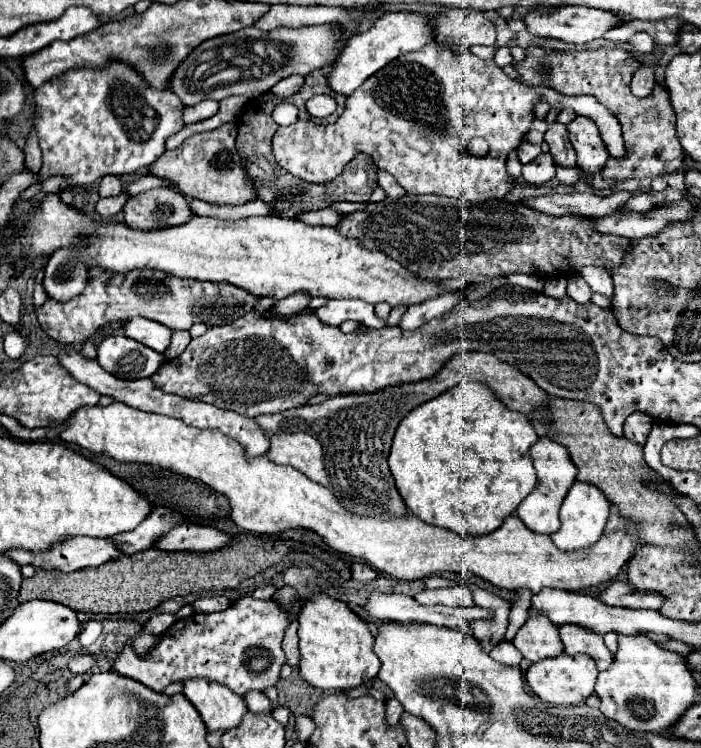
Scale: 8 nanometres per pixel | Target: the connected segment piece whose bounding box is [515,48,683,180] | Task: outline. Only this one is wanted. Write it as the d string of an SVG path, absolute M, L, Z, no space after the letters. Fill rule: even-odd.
M529 48L527 58L523 62L515 64L515 68L527 84L545 84L547 82L559 94L567 94L567 96L589 94L589 96L595 96L603 106L609 108L611 114L617 116L617 120L623 128L627 156L623 160L609 158L607 166L603 168L603 178L617 178L617 180L653 178L653 176L669 174L669 172L683 166L683 148L681 148L681 144L677 140L677 134L675 134L675 128L673 128L675 126L675 116L673 116L671 104L669 104L669 94L661 86L655 86L651 96L635 98L629 90L629 78L639 68L639 60L631 58L625 50L621 50L621 48L599 48L599 50L581 50L581 52L543 52L539 48ZM543 70L549 72L549 78L543 76Z

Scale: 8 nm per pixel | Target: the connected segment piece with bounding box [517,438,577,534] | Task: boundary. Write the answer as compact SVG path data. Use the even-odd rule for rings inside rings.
M537 440L531 450L529 450L535 470L537 470L537 486L533 488L533 492L519 504L517 508L517 516L525 522L525 526L529 530L535 530L539 534L553 534L559 530L561 520L559 520L559 508L561 502L567 494L567 490L571 488L571 484L575 482L577 476L577 468L575 464L571 464L571 458L567 456L567 448L563 448L559 442L555 440Z

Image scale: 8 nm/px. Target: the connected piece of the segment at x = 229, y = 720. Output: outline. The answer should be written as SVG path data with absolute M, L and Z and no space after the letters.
M207 678L185 680L183 696L197 708L209 732L235 728L247 712L241 696L231 692L227 686Z

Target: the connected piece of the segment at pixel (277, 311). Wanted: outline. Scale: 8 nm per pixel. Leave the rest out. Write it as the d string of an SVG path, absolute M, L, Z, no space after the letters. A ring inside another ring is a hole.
M287 296L287 300L279 300L273 308L271 308L271 316L291 316L291 314L299 314L307 302L311 298L309 296Z

